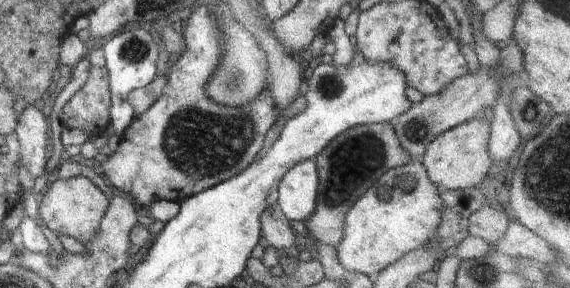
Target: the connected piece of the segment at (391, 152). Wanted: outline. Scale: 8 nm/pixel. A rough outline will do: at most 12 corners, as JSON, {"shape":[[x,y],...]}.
{"shape":[[393,122],[349,128],[315,156],[305,225],[336,247],[348,209],[411,162]]}

